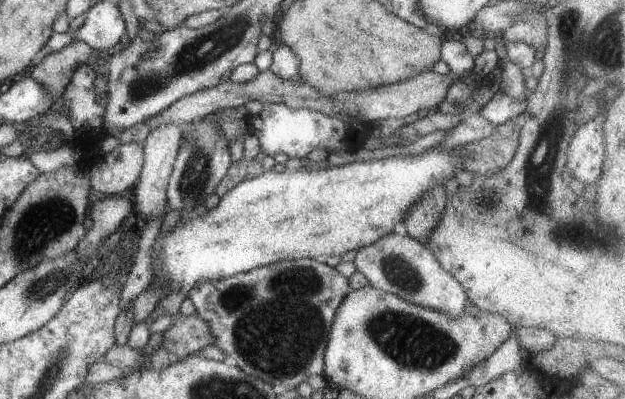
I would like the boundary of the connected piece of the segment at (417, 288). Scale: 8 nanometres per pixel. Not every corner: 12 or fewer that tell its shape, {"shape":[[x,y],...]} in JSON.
{"shape":[[390,233],[353,262],[377,290],[452,317],[468,293],[428,247]]}

